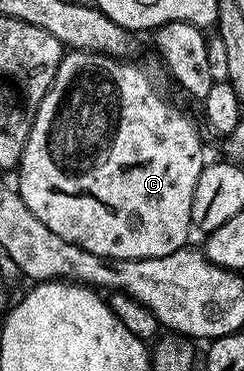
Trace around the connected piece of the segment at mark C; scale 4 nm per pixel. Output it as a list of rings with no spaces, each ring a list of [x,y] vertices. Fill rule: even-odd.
[[[69,50],[58,65],[58,73],[54,73],[52,88],[42,97],[42,105],[38,105],[38,113],[34,117],[34,125],[30,129],[30,137],[24,146],[24,152],[18,164],[20,183],[18,190],[22,201],[26,201],[26,209],[51,229],[58,233],[62,241],[70,241],[86,253],[94,253],[107,259],[149,259],[150,257],[166,257],[189,242],[188,231],[193,230],[190,209],[194,201],[194,185],[198,185],[198,177],[206,166],[204,147],[200,144],[200,131],[179,111],[168,104],[168,99],[156,88],[156,83],[139,67],[128,59],[113,59],[111,55],[96,55],[92,51]]]

